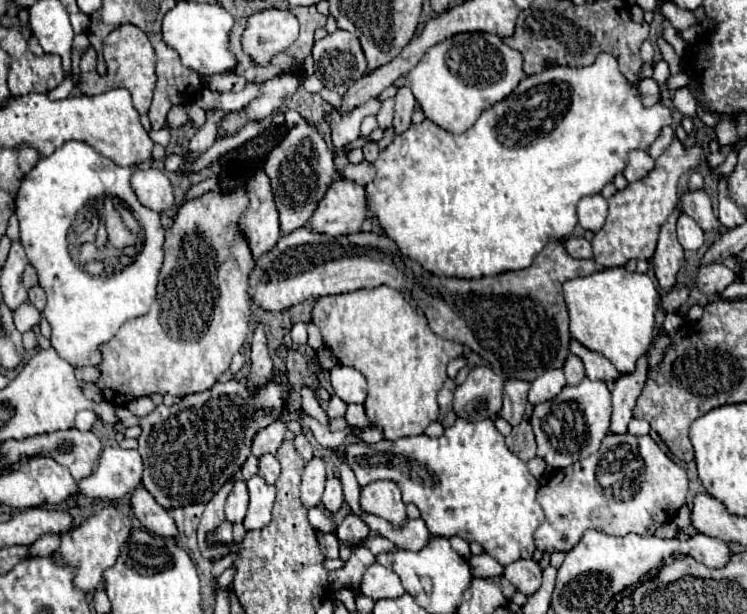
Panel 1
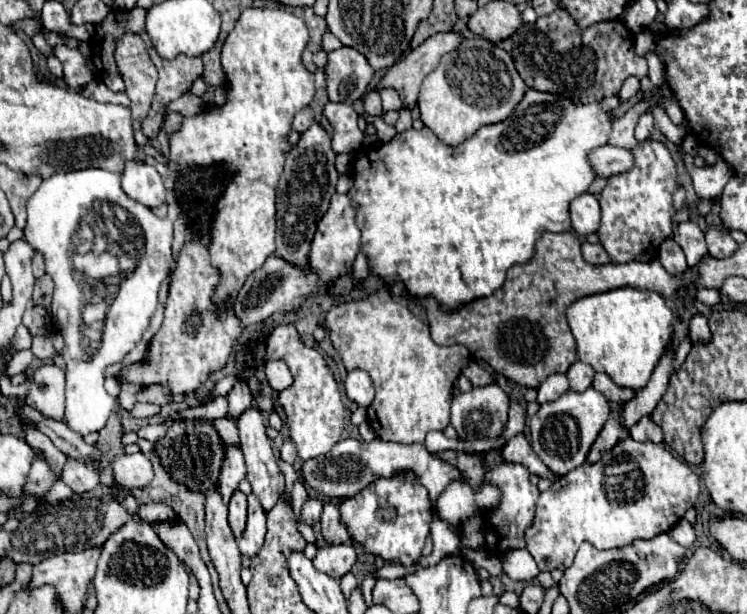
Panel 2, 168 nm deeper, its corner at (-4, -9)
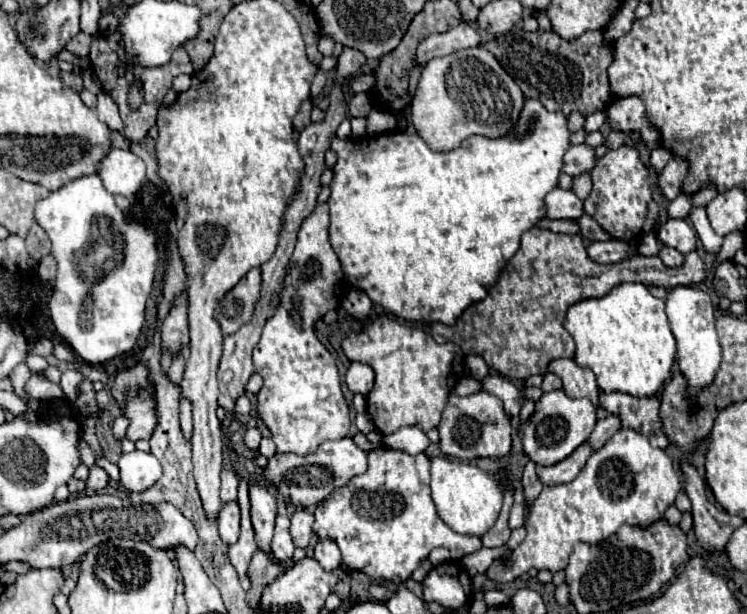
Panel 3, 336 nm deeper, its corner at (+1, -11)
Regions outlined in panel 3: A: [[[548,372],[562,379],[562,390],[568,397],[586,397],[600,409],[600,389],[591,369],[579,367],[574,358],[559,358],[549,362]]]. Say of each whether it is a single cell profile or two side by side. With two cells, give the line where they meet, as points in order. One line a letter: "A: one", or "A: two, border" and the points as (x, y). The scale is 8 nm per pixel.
A: one

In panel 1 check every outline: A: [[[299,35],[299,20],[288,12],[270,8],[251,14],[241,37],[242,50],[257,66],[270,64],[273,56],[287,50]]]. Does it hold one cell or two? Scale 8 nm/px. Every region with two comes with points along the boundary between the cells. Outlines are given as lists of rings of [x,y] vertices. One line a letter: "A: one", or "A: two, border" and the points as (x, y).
A: one

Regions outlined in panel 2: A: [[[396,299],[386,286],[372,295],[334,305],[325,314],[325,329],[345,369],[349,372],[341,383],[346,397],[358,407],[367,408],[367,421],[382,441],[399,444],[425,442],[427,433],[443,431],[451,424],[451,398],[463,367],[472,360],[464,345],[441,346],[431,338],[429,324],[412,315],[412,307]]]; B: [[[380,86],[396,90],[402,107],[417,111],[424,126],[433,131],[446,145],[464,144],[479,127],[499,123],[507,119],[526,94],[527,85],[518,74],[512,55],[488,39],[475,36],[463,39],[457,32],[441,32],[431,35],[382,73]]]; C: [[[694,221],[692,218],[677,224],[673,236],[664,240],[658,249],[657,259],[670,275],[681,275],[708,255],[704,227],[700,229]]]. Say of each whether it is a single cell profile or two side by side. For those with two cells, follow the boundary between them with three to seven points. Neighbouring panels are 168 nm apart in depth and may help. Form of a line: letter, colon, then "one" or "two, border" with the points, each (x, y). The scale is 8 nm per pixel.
A: two, border (348, 370), (361, 368), (370, 377), (374, 396), (367, 408)
B: two, border (463, 39), (454, 49), (447, 52), (423, 79), (418, 92), (416, 110)
C: two, border (673, 237), (673, 240), (681, 248), (689, 268)

